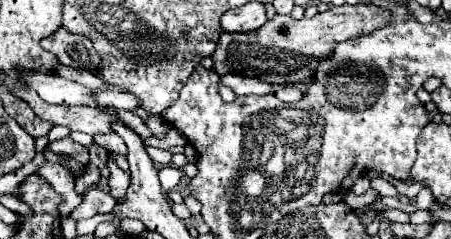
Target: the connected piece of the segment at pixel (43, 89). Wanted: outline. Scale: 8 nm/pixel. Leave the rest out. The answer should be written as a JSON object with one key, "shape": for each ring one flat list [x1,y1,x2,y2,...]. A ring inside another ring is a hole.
{"shape":[[21,72,21,78,33,88,45,102,49,104,69,104,69,106,95,106,101,112,107,108,95,104,95,96,89,88,65,80,57,74,41,74,41,72]]}

